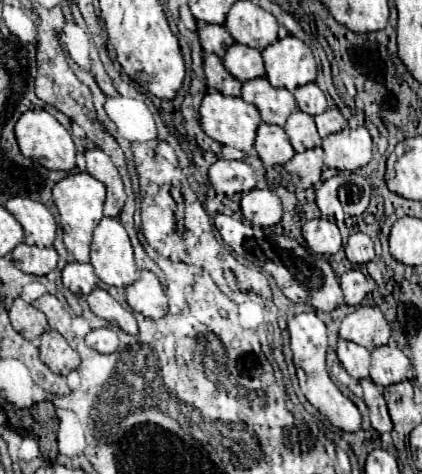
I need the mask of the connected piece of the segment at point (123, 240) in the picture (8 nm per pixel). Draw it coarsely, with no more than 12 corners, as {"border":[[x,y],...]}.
{"border":[[104,216],[90,264],[108,286],[138,278],[130,238],[118,218]]}

